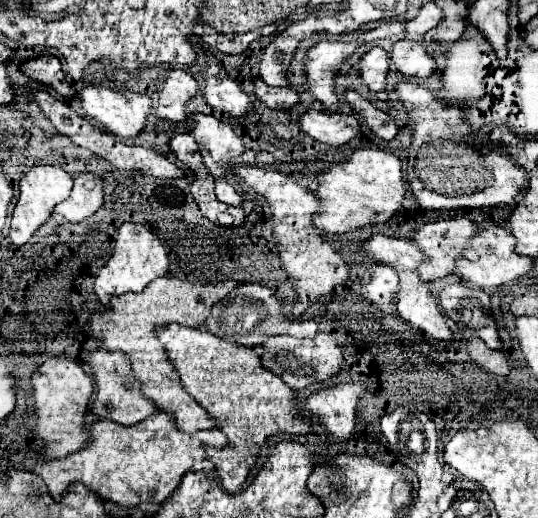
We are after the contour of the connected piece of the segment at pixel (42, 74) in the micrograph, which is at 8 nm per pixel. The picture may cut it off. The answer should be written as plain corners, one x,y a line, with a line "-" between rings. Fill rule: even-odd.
42,56
42,58
36,58
36,60
28,60
28,62
20,64
20,70
28,78
32,78
32,80
36,80
36,82
52,88
52,90
56,90
64,98
66,96
76,96
76,90
64,78
64,72
62,72
62,66
60,66
58,58

